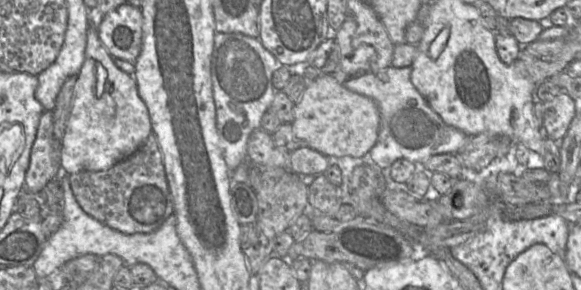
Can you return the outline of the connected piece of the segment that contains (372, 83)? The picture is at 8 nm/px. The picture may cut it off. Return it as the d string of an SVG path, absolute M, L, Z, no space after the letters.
M389 66L377 73L350 77L343 85L352 92L370 97L377 104L380 114L378 139L369 154L381 168L390 168L401 158L420 166L434 155L456 154L467 143L469 136L447 125L414 87L411 82L411 67Z

